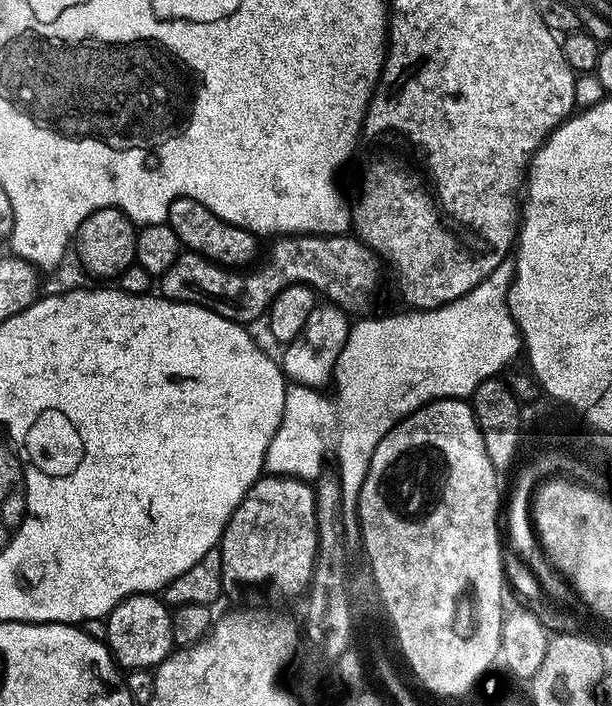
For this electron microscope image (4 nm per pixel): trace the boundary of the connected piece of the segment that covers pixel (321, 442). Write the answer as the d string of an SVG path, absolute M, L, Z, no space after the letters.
M504 259L484 281L478 282L478 286L449 304L424 311L402 310L404 312L396 312L393 316L376 316L357 324L355 321L349 327L346 346L342 346L342 354L338 354L336 368L332 371L332 380L336 384L332 400L323 396L323 391L310 389L305 384L288 384L282 422L268 447L265 469L273 476L295 476L312 482L321 475L324 459L333 452L336 455L334 472L341 486L340 516L346 518L347 530L359 535L360 516L356 511L362 482L366 482L370 458L374 458L374 450L386 433L398 421L432 400L472 397L482 382L499 377L500 371L516 355L521 355L522 337L508 305L513 267L511 259Z

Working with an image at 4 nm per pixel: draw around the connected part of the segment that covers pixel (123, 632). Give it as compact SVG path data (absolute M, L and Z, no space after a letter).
M156 594L128 596L106 617L108 625L107 645L112 659L121 669L155 669L157 664L167 660L174 651L172 642L172 612L169 605Z

